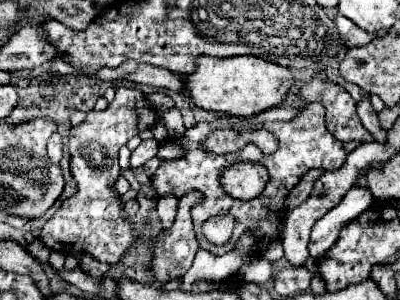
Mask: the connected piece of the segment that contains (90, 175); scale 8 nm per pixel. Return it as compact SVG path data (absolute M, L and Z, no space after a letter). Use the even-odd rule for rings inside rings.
M118 87L116 99L106 111L88 111L86 119L70 129L68 149L70 149L70 171L78 183L78 191L62 203L52 219L42 227L40 239L52 251L88 253L104 263L118 263L128 245L136 243L132 235L132 225L120 217L122 201L114 191L114 183L120 175L118 149L126 145L134 135L150 129L158 121L156 111L150 107L144 93L128 87ZM142 113L142 127L138 125L138 115Z

